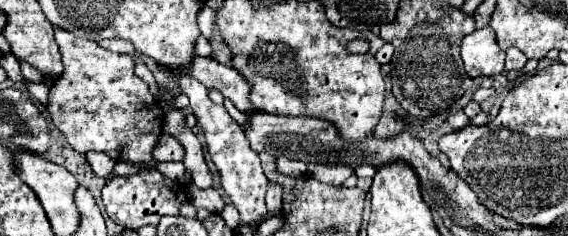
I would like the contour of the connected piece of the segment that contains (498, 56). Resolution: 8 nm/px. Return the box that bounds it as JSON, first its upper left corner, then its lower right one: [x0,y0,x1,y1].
[461,25,505,77]

